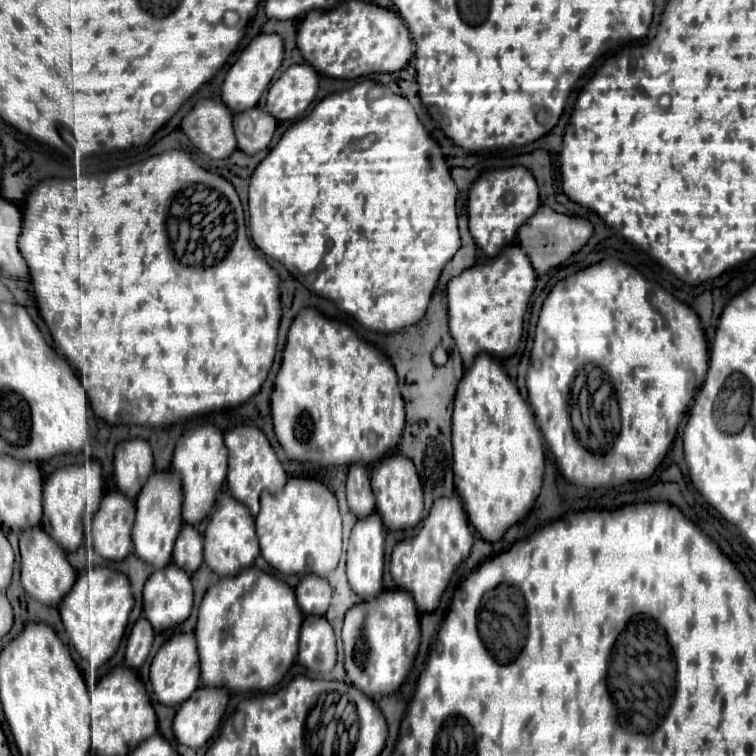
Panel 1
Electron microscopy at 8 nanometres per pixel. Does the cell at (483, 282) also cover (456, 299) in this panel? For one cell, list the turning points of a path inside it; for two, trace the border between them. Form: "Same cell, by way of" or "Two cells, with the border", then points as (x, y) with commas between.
Same cell, by way of (474, 301)

